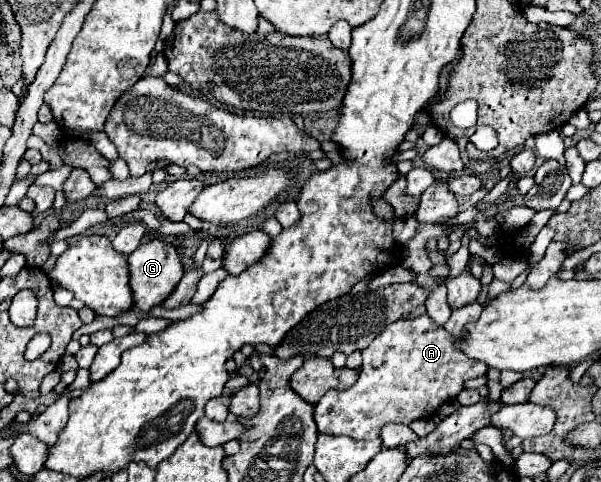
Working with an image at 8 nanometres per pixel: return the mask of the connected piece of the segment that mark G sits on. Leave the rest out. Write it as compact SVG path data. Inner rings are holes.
M151 240L141 244L135 252L129 254L129 272L131 272L131 288L135 294L135 306L143 312L149 312L153 306L159 306L167 296L175 290L179 280L183 278L183 264L177 248L163 240Z

